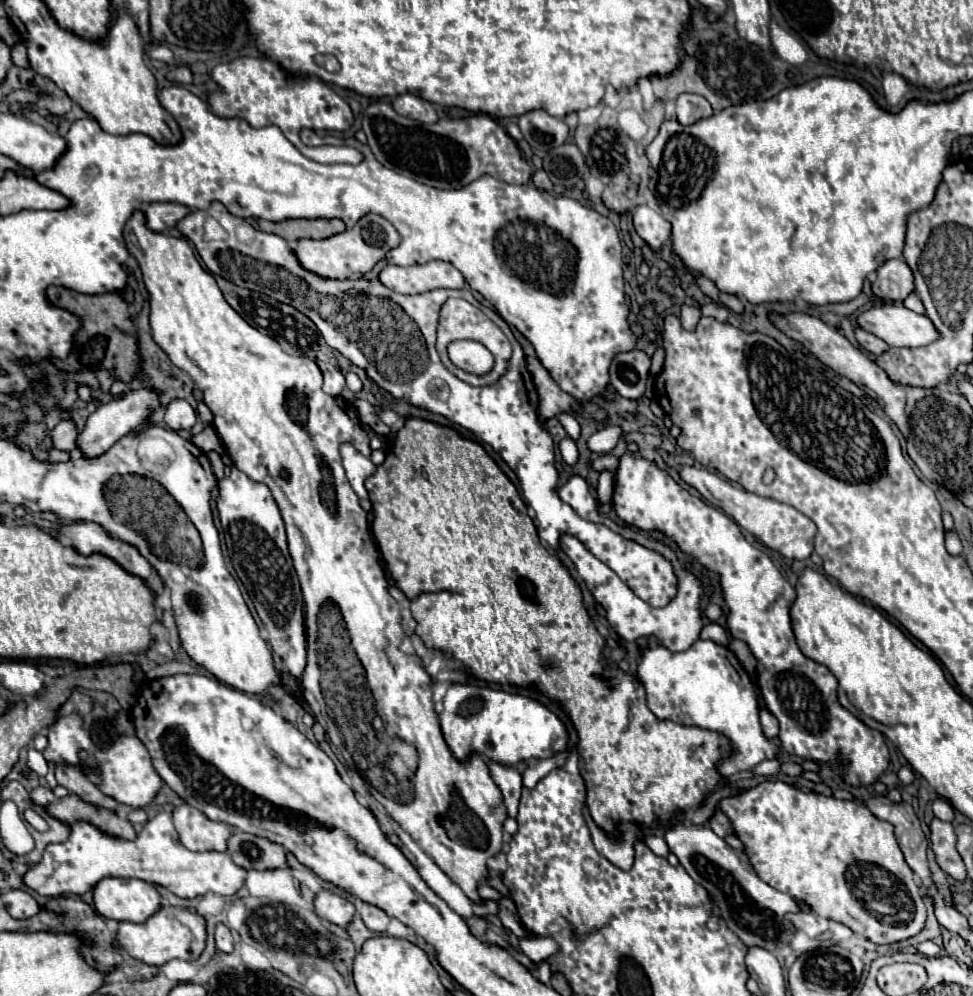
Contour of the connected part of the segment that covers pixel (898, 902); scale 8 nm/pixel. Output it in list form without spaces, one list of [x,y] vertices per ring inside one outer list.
[[[761,782],[719,806],[731,818],[735,836],[745,844],[761,880],[803,900],[815,914],[849,926],[873,944],[901,942],[925,928],[925,902],[895,840],[893,824],[875,818],[867,806],[801,792],[785,782]]]

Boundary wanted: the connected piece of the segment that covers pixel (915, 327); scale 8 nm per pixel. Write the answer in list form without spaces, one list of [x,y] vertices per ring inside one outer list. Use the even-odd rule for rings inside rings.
[[[873,306],[859,314],[857,324],[885,340],[889,346],[925,346],[937,340],[937,330],[927,316],[919,316],[905,306]]]

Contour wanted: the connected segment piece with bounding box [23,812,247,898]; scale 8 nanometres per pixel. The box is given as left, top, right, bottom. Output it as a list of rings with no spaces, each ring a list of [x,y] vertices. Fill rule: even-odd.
[[[161,812],[153,820],[149,820],[135,840],[125,840],[119,836],[111,836],[101,828],[79,820],[71,826],[71,836],[67,842],[49,844],[41,862],[31,866],[23,874],[23,882],[27,888],[35,890],[41,896],[65,896],[65,894],[85,894],[89,892],[101,878],[121,876],[121,878],[139,878],[145,882],[153,882],[165,886],[173,894],[181,898],[197,898],[205,892],[217,892],[223,896],[235,896],[243,886],[247,870],[237,866],[227,852],[191,852],[187,850],[177,830],[171,822],[171,814]]]

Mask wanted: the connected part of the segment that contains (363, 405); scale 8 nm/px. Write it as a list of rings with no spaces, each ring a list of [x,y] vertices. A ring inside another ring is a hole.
[[[355,400],[355,408],[357,408],[357,414],[359,414],[359,420],[361,420],[363,424],[367,424],[373,432],[377,432],[379,436],[387,436],[387,434],[389,434],[389,426],[379,420],[379,416],[373,412],[375,408],[373,408],[369,402],[365,402],[365,400]]]

